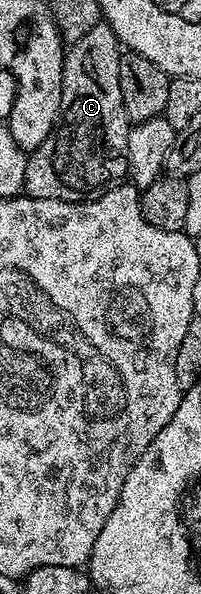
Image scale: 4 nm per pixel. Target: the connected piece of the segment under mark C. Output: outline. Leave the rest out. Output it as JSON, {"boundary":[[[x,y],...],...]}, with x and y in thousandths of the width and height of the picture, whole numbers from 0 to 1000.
{"boundary":[[[522,35],[438,49],[398,69],[343,74],[308,103],[308,185],[289,205],[224,237],[144,256],[129,269],[119,322],[144,333],[423,342],[433,335],[483,335],[632,300],[637,231],[657,209],[627,194],[597,150],[602,94],[577,56]]]}

